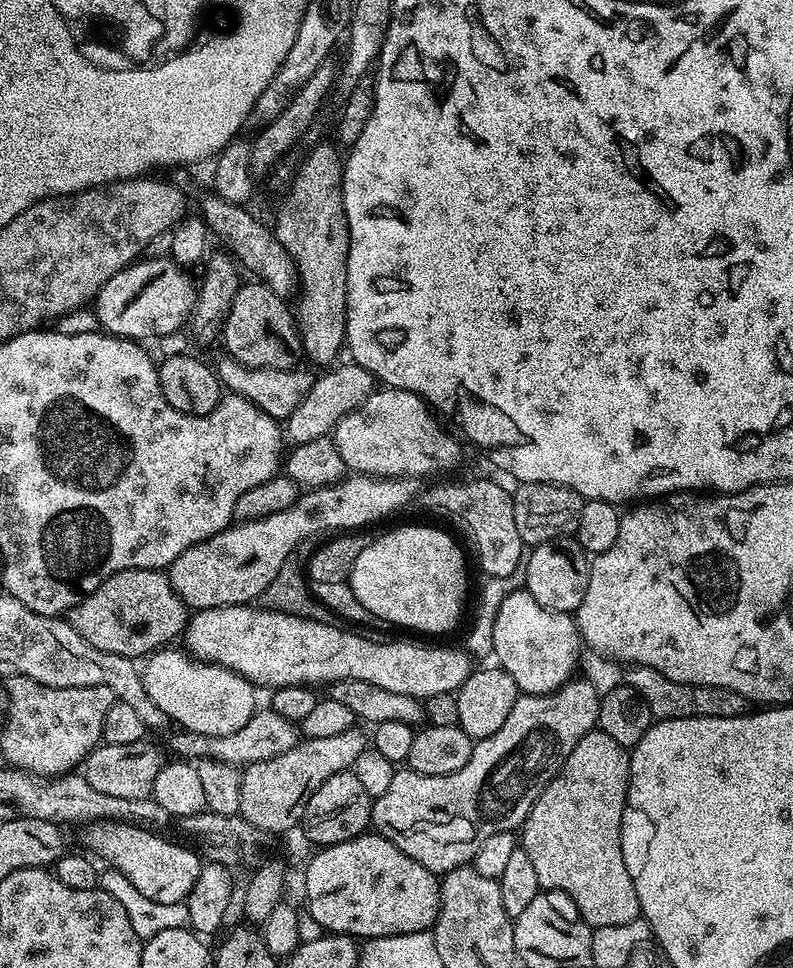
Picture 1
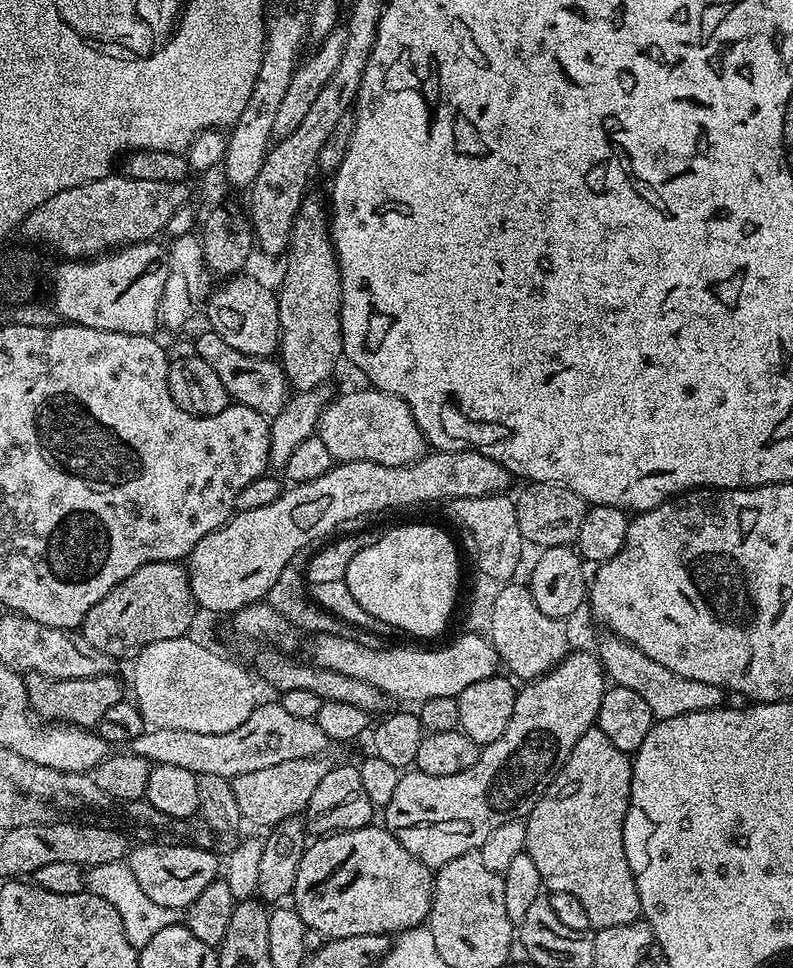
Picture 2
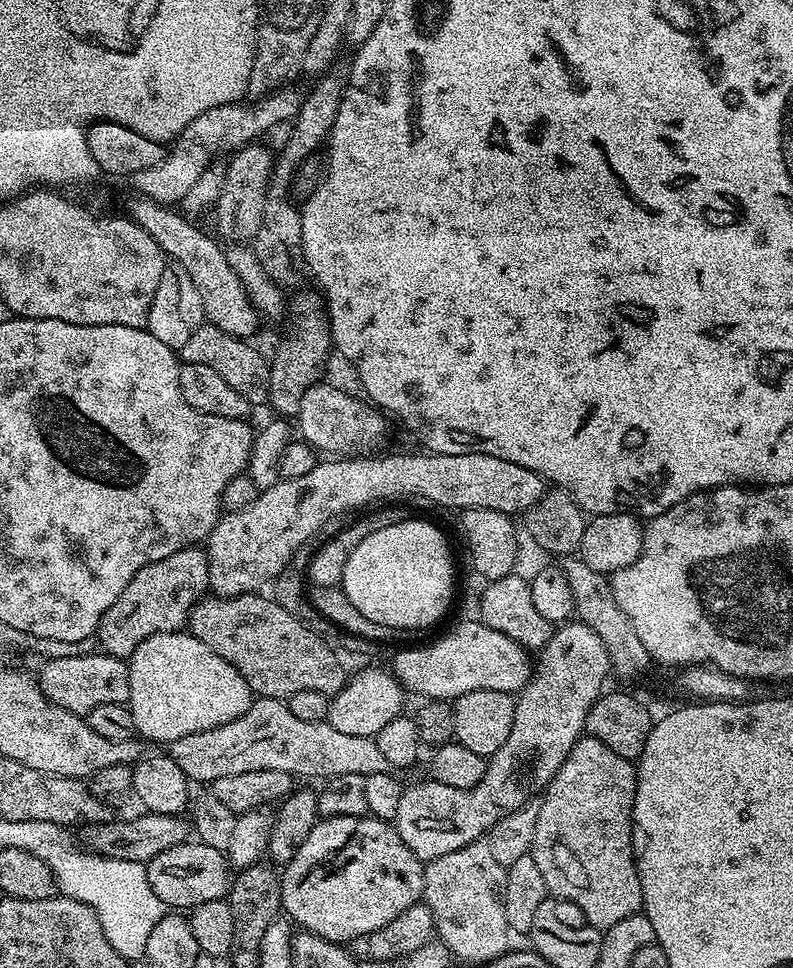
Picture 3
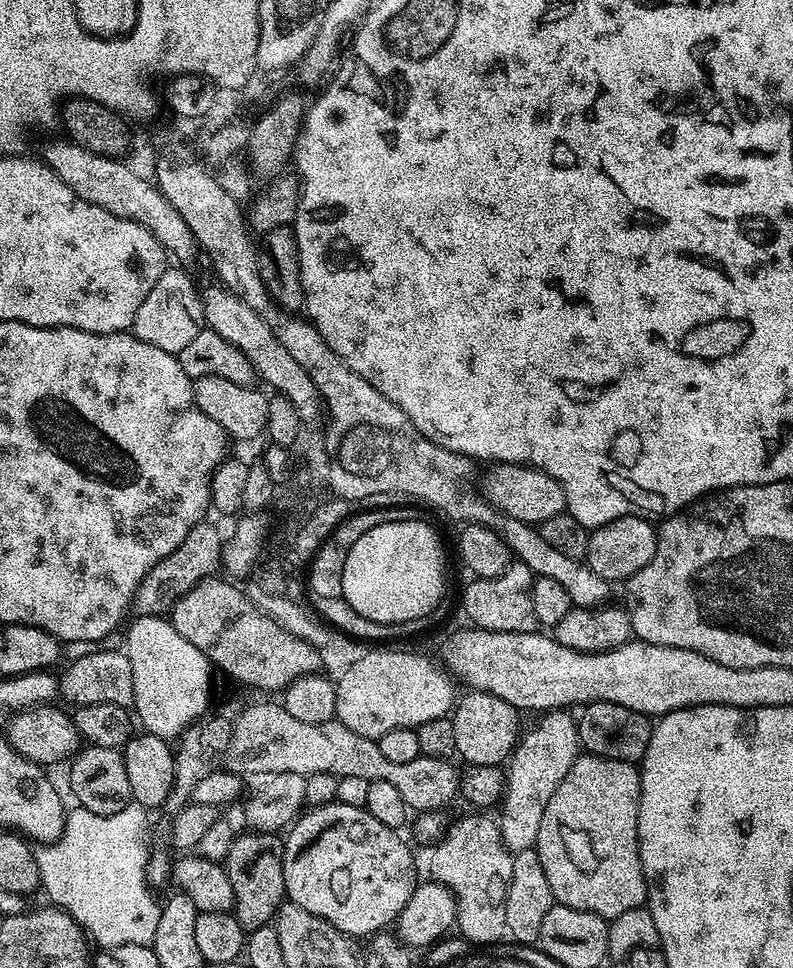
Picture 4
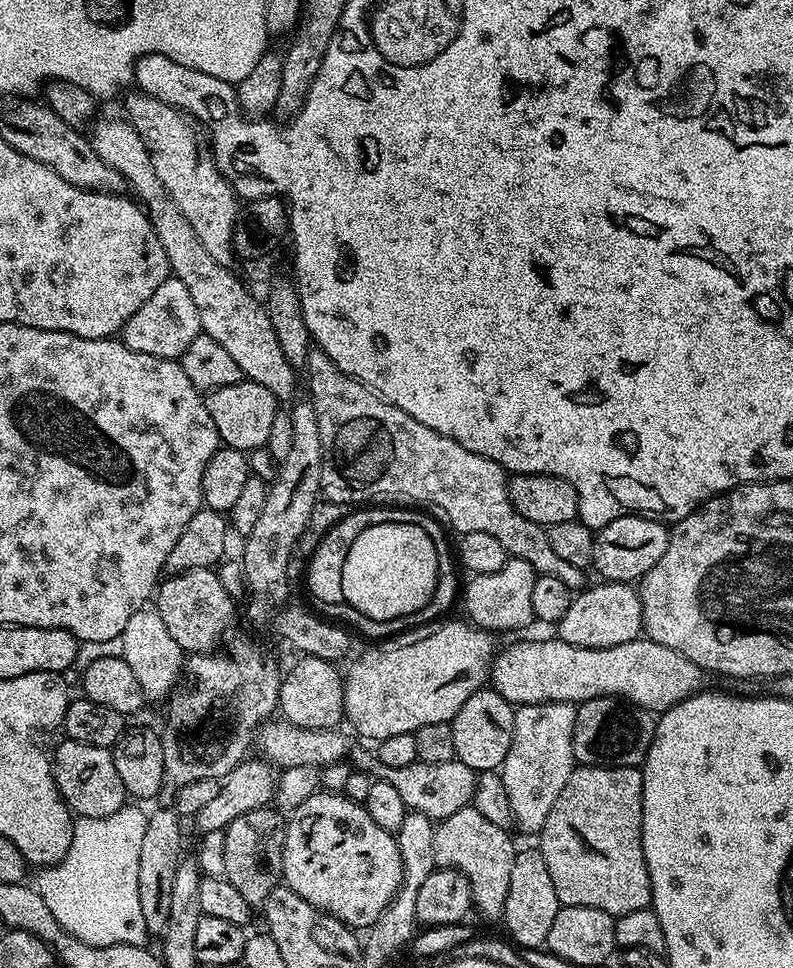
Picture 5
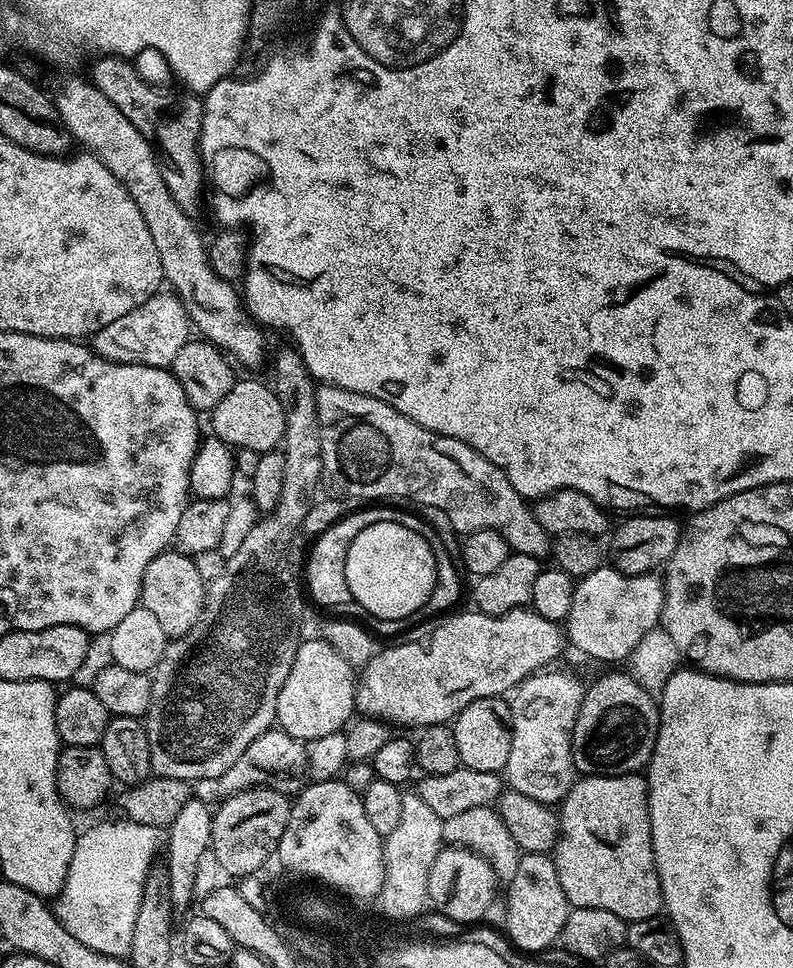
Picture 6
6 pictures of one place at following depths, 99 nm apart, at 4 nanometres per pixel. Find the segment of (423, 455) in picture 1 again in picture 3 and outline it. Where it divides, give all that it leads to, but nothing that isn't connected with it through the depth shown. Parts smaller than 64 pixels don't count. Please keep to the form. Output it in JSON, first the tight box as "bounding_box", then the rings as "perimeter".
{"bounding_box":[294,383,389,454],"perimeter":[[[324,383],[312,384],[306,394],[302,394],[300,409],[294,417],[299,439],[312,445],[320,454],[364,454],[379,449],[376,447],[388,436],[389,417],[367,399],[359,395],[347,396],[342,389]]]}

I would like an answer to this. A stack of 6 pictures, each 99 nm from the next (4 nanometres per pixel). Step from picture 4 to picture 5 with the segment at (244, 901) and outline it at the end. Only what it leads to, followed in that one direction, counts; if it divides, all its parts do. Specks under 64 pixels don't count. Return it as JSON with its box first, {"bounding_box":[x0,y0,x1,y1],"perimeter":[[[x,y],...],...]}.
{"bounding_box":[224,807,284,906],"perimeter":[[[275,807],[255,808],[230,822],[224,829],[224,876],[246,898],[250,906],[263,905],[264,899],[281,883],[284,867],[284,828]]]}

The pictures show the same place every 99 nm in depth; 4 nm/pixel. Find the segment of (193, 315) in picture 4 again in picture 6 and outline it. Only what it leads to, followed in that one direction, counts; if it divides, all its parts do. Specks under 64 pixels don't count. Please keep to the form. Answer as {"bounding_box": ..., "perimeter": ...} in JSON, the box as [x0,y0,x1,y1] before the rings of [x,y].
{"bounding_box":[90,292,192,368],"perimeter":[[[159,292],[147,299],[142,306],[134,306],[130,314],[122,314],[118,322],[102,326],[102,330],[90,337],[90,347],[107,360],[119,358],[130,364],[168,368],[191,334],[192,323],[180,298],[170,292]]]}

